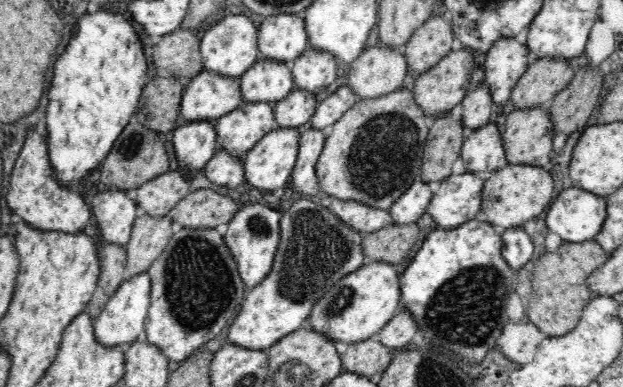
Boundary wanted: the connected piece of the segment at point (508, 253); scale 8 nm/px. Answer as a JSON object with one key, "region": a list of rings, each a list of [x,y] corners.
{"region":[[[522,227],[503,229],[502,256],[511,269],[521,269],[533,257],[533,241]]]}

